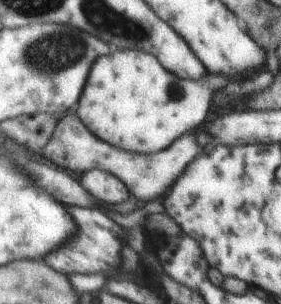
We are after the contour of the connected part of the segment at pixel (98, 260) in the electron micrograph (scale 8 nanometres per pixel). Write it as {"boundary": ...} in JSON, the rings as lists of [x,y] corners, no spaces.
{"boundary":[[[68,207],[68,209],[70,209],[70,215],[74,217],[76,225],[78,225],[76,237],[66,241],[62,245],[62,251],[58,247],[52,253],[48,253],[44,257],[44,263],[50,265],[54,271],[64,273],[64,275],[72,275],[72,273],[88,275],[88,273],[98,273],[98,271],[110,273],[110,265],[112,265],[112,269],[118,265],[124,229],[120,229],[114,221],[110,221],[106,215],[102,215],[96,209],[84,209],[84,207]]]}

